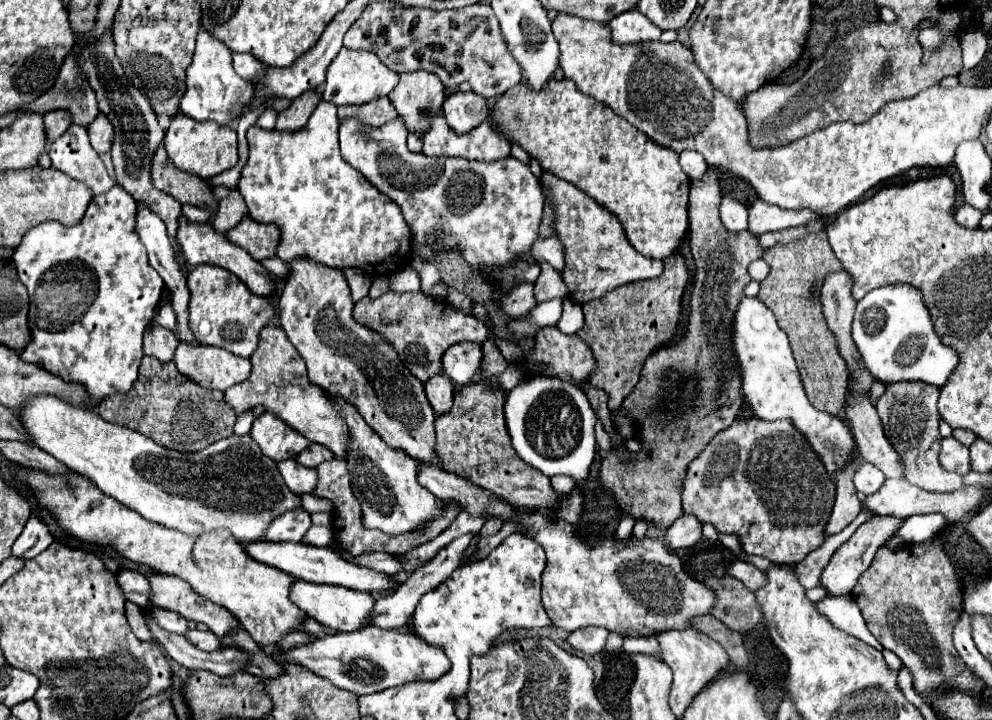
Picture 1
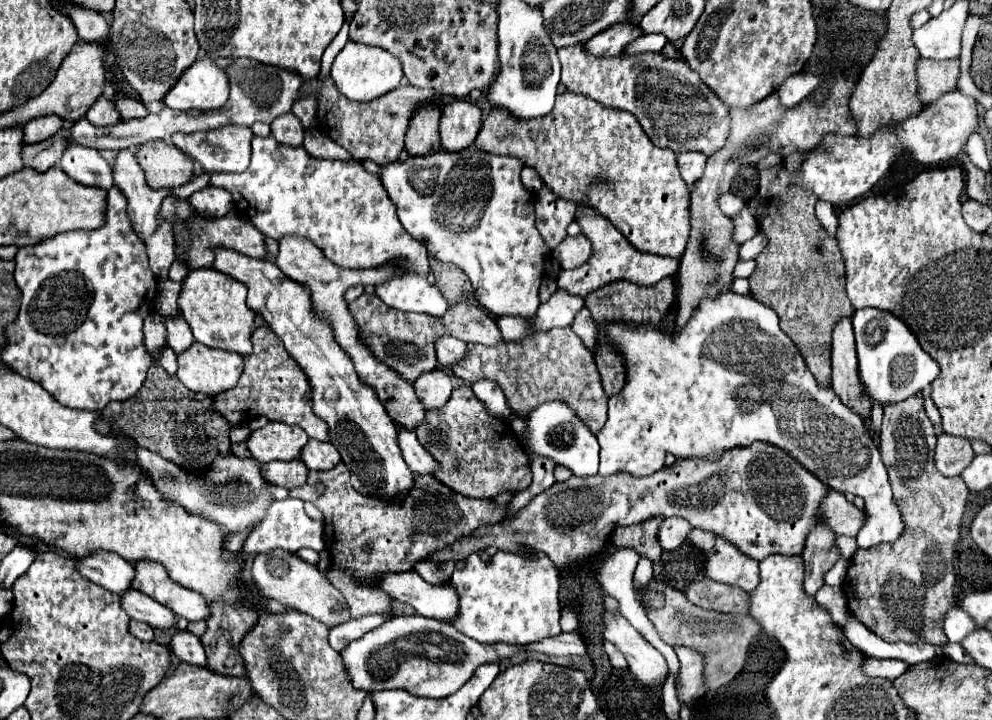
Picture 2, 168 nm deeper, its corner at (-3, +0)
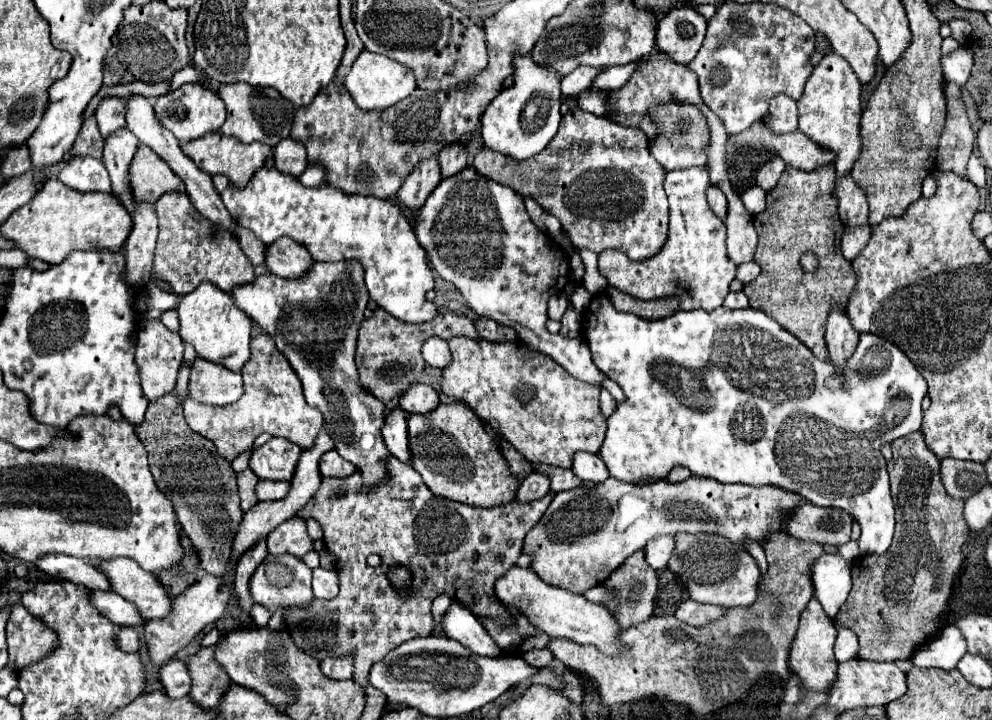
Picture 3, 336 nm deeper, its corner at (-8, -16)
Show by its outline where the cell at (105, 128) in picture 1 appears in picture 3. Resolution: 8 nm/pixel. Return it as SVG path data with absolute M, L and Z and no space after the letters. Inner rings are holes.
M106 98L106 100L102 100L100 106L94 112L94 118L98 122L98 130L100 130L102 138L108 138L114 132L126 128L124 100L120 100L120 98Z

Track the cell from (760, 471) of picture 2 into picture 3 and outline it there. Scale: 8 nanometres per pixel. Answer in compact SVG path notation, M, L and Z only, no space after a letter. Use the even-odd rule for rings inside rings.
M690 476L688 480L680 484L672 484L666 480L634 486L624 484L616 478L608 478L602 484L588 486L588 488L574 488L566 492L558 492L544 516L538 520L538 524L526 534L522 552L532 554L530 568L550 586L584 594L586 590L602 584L630 554L644 548L646 542L660 534L676 536L680 532L686 534L718 534L728 538L734 546L744 548L746 540L758 542L764 546L772 534L784 532L784 526L788 524L788 516L796 508L804 504L804 498L796 492L788 492L784 488L776 486L746 486L746 484L720 484L712 478L698 478Z

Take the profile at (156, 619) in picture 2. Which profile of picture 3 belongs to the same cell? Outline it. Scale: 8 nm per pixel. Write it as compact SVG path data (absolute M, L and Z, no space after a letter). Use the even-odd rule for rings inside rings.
M90 592L90 596L96 608L100 608L100 612L104 612L104 616L108 616L108 620L112 620L114 624L130 626L130 628L146 624L136 604L130 604L116 592Z

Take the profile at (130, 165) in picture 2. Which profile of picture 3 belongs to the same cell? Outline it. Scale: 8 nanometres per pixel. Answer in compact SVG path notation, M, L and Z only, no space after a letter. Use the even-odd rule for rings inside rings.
M126 128L114 132L108 140L104 140L104 164L112 180L112 194L124 204L130 216L134 216L138 202L134 200L134 192L130 188L130 164L138 148L136 136Z

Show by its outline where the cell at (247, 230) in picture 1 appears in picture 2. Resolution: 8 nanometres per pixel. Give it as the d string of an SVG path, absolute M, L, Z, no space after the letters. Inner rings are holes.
M167 196L163 198L161 210L159 210L159 224L171 222L173 234L175 234L175 258L183 260L189 270L197 270L203 266L213 266L213 250L215 248L229 248L239 254L251 256L251 258L265 258L265 236L239 212L229 212L223 218L205 218L197 214L187 198L179 196Z

